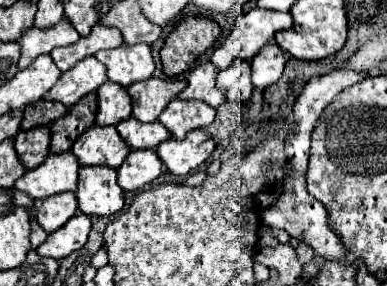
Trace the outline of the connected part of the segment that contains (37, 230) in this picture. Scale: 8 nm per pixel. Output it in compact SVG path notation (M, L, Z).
M32 220L32 234L30 234L30 240L32 240L32 248L34 248L34 250L44 242L46 236L48 236L48 234L44 232L44 228L42 228L36 220Z

